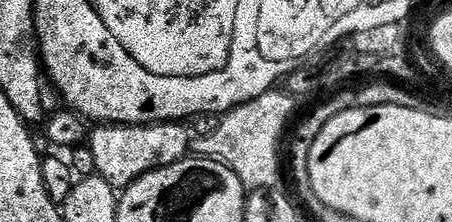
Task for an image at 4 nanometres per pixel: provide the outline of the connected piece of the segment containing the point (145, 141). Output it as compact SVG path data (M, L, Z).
M168 120L165 124L103 124L94 127L88 133L87 147L89 146L93 164L97 167L94 168L96 175L104 178L113 189L124 190L130 188L143 174L186 159L191 152L191 135L185 127L184 123L175 120Z

